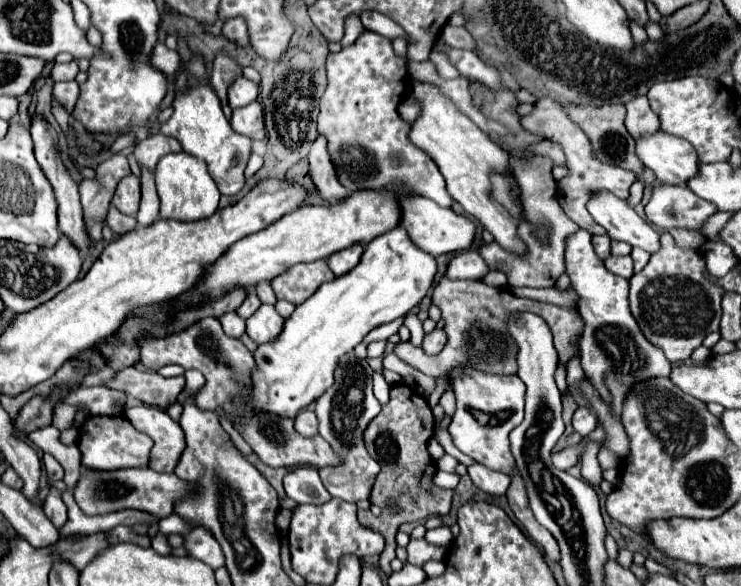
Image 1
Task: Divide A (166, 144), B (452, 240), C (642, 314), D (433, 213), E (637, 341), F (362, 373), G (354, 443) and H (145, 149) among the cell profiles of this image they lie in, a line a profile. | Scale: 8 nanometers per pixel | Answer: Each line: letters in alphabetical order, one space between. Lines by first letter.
A H
B D
C
E
F G

